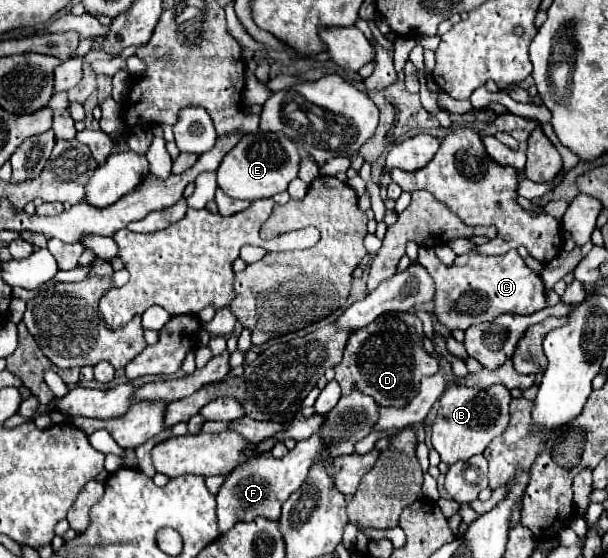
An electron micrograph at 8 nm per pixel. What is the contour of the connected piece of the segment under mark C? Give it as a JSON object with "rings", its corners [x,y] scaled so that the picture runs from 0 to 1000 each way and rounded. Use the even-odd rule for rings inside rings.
{"rings":[[[689,444],[689,473],[699,477],[715,502],[715,566],[738,591],[768,591],[775,581],[808,577],[827,559],[867,566],[896,552],[896,513],[850,448],[837,448],[824,459],[771,452],[752,459],[742,477],[732,477],[715,459],[712,444]]]}

